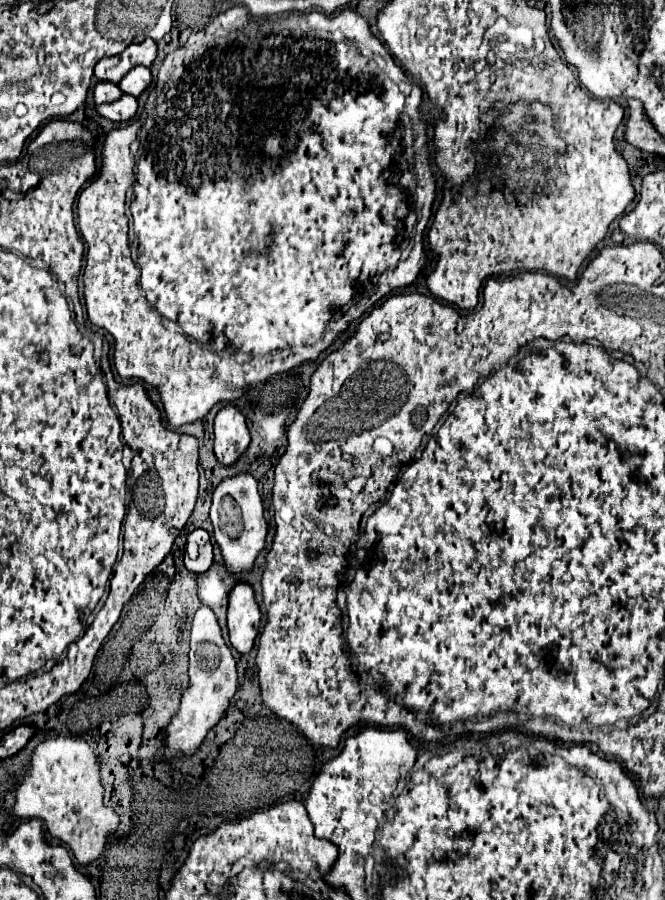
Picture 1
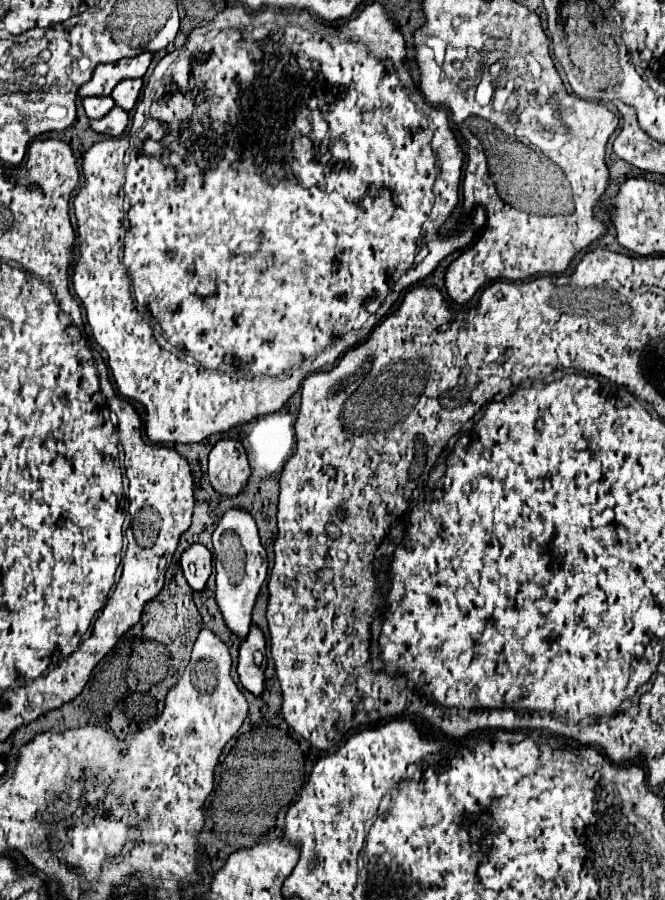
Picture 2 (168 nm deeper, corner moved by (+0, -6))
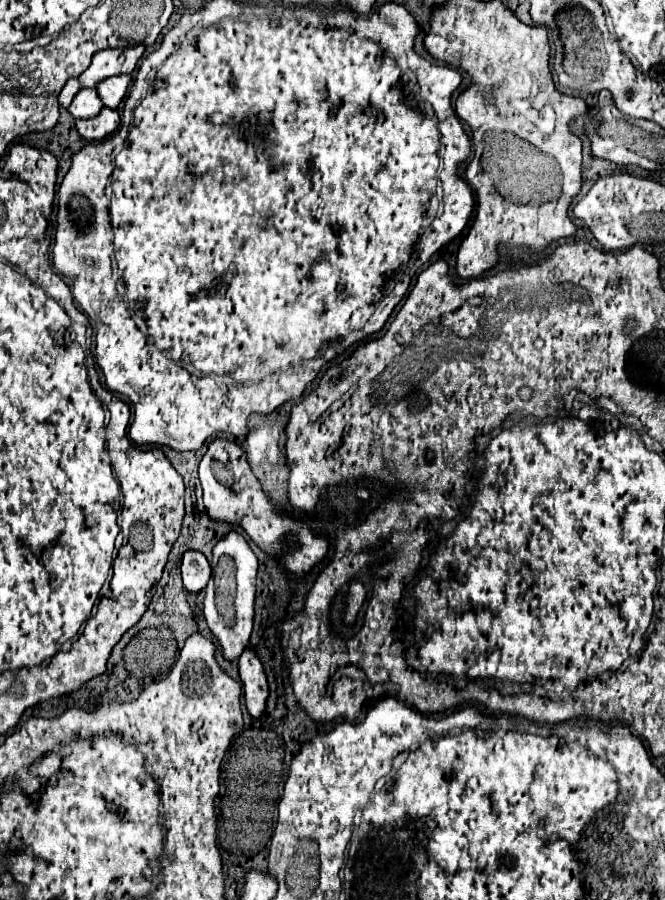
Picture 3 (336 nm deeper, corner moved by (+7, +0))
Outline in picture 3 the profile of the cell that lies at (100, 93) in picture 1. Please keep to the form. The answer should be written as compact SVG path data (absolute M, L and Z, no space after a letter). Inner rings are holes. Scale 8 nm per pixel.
M83 88L71 102L71 106L67 108L69 114L79 120L79 118L95 118L101 112L103 104L101 98L97 96L95 88Z

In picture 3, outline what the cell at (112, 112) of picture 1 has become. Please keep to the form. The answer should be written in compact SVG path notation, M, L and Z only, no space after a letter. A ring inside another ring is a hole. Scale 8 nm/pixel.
M103 108L95 118L75 122L79 136L85 140L103 140L105 136L113 134L117 126L119 126L119 114L111 108Z

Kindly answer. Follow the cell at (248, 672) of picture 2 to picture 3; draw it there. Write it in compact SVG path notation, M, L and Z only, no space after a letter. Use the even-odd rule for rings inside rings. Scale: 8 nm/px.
M247 648L239 658L239 676L243 682L243 694L245 694L245 706L253 720L259 720L265 712L269 686L265 678L265 670L255 656L251 648Z

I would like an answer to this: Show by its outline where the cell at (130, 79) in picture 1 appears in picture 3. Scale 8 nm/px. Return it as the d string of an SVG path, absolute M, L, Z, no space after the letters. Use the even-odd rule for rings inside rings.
M127 74L113 76L113 78L107 78L107 80L99 82L99 84L97 84L97 92L99 92L101 102L103 102L107 108L117 110L117 106L121 104L121 100L123 100L125 94L127 94L127 88L131 86L131 82L133 82L133 78L127 76Z

